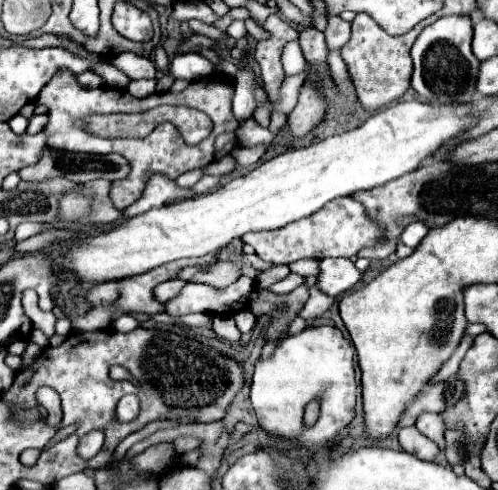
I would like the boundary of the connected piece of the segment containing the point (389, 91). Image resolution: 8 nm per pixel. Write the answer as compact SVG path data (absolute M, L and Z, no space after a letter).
M368 13L356 15L356 19L352 21L352 37L340 49L340 57L348 67L348 73L354 81L364 111L376 111L388 103L394 103L408 91L410 77L412 77L410 47L426 23L428 21L422 21L408 33L400 37L392 37L384 29L380 29L380 25Z

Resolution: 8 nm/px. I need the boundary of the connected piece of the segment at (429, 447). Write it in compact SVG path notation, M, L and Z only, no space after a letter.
M404 427L398 431L398 441L400 447L410 453L416 455L422 461L436 461L440 449L438 445L434 445L434 441L430 441L428 437L424 437L416 427Z

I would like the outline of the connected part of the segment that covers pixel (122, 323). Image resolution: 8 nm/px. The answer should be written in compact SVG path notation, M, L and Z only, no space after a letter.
M122 315L112 323L112 329L120 331L120 333L130 333L130 331L134 331L138 327L140 327L140 321L136 317L132 317L132 315Z

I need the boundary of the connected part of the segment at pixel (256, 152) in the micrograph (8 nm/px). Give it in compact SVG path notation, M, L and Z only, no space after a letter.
M256 145L256 147L244 147L236 151L236 161L238 167L250 167L254 163L258 163L258 159L264 155L264 151L268 149L268 145Z

